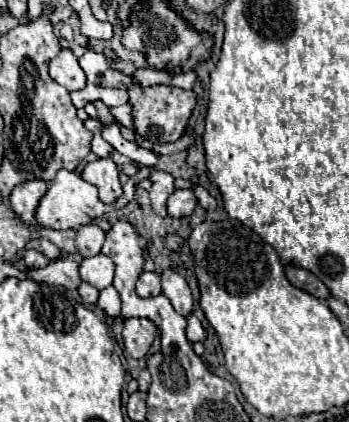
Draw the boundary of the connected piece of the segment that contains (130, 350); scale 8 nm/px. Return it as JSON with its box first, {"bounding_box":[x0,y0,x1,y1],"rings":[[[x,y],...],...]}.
{"bounding_box":[122,318,158,358],"rings":[[[126,318],[122,328],[126,354],[132,358],[144,358],[150,350],[158,330],[148,318]]]}

